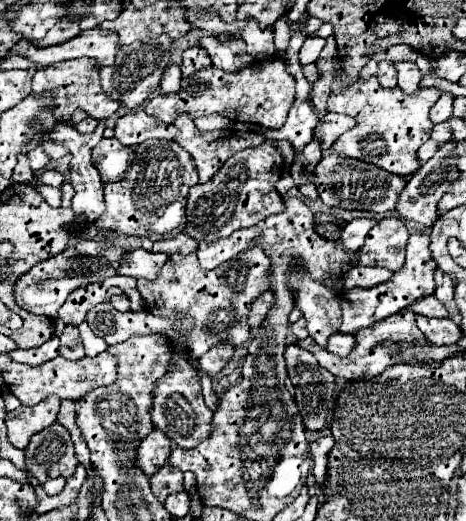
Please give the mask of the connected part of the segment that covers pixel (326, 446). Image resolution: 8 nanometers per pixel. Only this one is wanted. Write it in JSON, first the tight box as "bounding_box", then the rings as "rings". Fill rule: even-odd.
{"bounding_box":[311,436,335,490],"rings":[[[321,436],[311,444],[311,456],[313,456],[313,474],[317,478],[317,484],[325,490],[327,482],[327,456],[333,448],[335,440],[331,436]]]}

